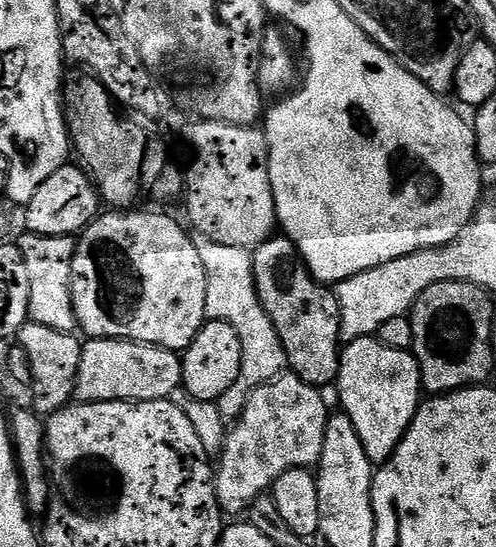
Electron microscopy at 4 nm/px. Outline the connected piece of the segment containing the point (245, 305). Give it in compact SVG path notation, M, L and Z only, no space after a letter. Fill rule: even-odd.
M199 234L193 235L193 244L195 249L199 249L199 258L203 261L203 269L207 277L205 318L206 320L223 321L227 325L231 325L231 329L235 329L235 333L239 333L239 345L243 349L241 372L237 378L237 383L231 385L231 389L227 389L227 393L223 393L223 397L216 402L222 418L226 421L235 421L241 416L241 411L245 408L245 403L249 400L249 395L253 390L262 387L264 383L270 383L271 380L276 379L278 375L286 370L287 360L283 349L283 341L279 341L279 333L275 329L271 317L263 309L261 298L257 296L252 254L231 245L219 245L219 241L211 241L211 237L203 237Z

